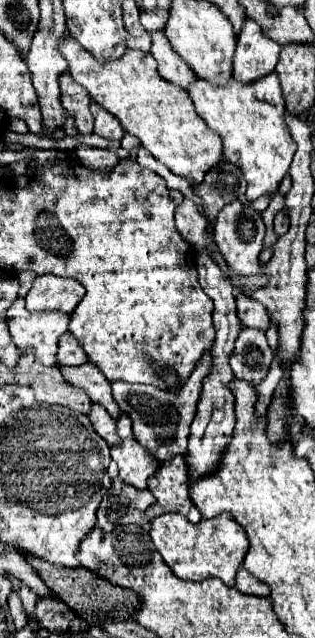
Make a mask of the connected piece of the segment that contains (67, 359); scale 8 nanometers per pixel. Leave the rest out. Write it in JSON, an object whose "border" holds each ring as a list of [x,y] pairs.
{"border":[[[65,333],[65,337],[59,339],[59,349],[57,349],[57,365],[69,365],[77,367],[85,363],[85,353],[81,353],[81,345],[77,345],[77,339],[71,333]]]}

